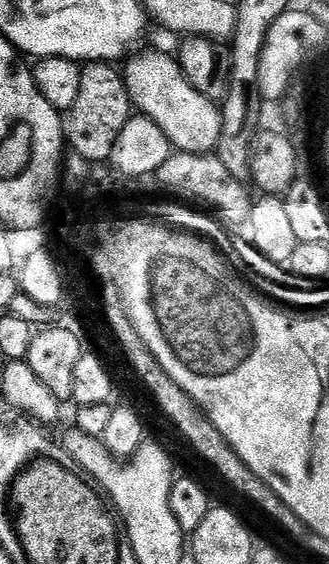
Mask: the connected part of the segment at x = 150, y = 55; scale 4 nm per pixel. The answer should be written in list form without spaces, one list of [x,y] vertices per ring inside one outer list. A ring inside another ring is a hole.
[[[143,50],[133,53],[122,66],[124,83],[128,89],[128,95],[132,98],[133,107],[150,120],[154,120],[166,132],[177,151],[185,150],[191,154],[213,153],[220,144],[221,107],[213,99],[202,96],[202,92],[198,92],[198,88],[194,88],[190,84],[190,80],[186,80],[179,61],[173,55],[171,58],[170,55],[163,54],[160,50]]]

